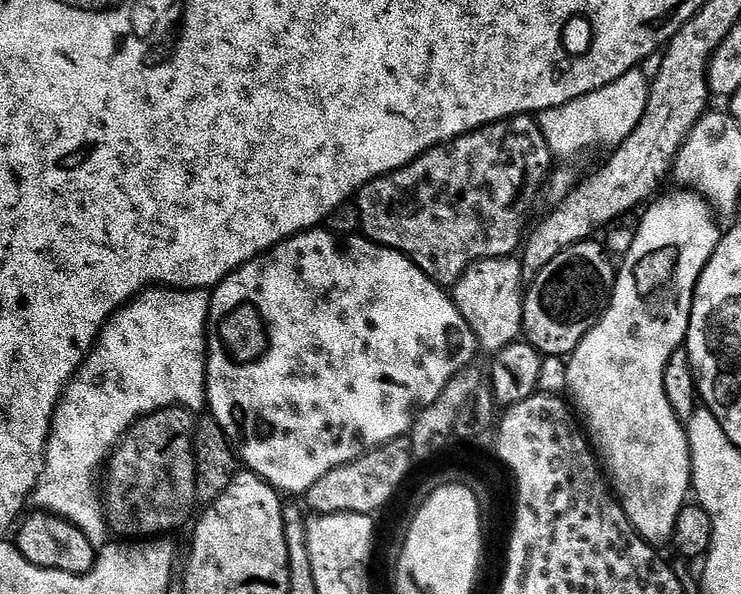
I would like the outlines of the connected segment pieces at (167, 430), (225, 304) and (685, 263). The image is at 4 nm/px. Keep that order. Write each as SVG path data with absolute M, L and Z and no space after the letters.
M173 406L171 408L159 408L157 412L151 412L148 416L143 416L141 420L136 421L128 433L124 435L124 439L120 441L118 447L113 451L110 457L110 467L108 472L108 492L106 488L106 515L108 517L108 526L113 533L116 532L120 538L160 538L164 532L172 532L175 528L180 528L188 519L191 521L192 507L197 507L198 501L196 498L196 449L194 447L194 437L196 435L197 421L192 420L193 413L187 408Z
M305 230L299 232L296 236L291 236L288 240L284 240L281 244L275 244L263 256L255 256L250 262L246 262L241 268L237 268L236 271L231 272L226 279L216 285L214 291L211 293L210 307L208 309L207 407L210 409L210 415L220 423L222 430L230 438L235 437L236 424L240 427L238 456L243 463L244 460L248 463L245 464L247 471L255 472L257 476L262 477L265 482L271 484L273 488L279 490L281 493L300 492L300 494L306 494L310 490L310 486L314 486L314 482L318 482L318 478L322 478L322 474L330 474L330 470L334 470L343 464L348 464L351 460L358 459L361 454L371 449L379 448L382 444L388 444L392 440L407 437L411 433L412 421L416 413L421 408L430 406L430 402L434 402L434 398L438 398L438 394L442 394L442 390L446 390L446 382L450 382L450 378L454 378L454 374L458 374L458 370L469 367L475 361L472 359L475 358L476 352L478 353L476 335L470 330L466 318L462 318L462 314L457 310L456 301L452 299L451 295L441 285L434 283L410 257L403 256L403 254L396 252L393 248L383 248L381 244L375 244L373 240L369 240L360 234L353 234L341 238L327 230Z
M695 190L680 191L684 192L672 192L669 196L662 197L657 204L649 203L647 205L647 208L649 207L648 213L641 218L640 225L636 228L636 237L633 238L632 245L629 246L628 253L624 256L624 265L619 265L616 273L616 289L612 292L612 300L608 303L608 309L566 360L568 363L568 388L572 391L573 401L571 400L571 403L578 409L578 416L586 429L586 435L593 449L598 453L599 463L614 489L618 503L624 508L626 518L634 526L637 534L653 546L661 546L660 544L664 543L667 545L671 541L674 534L674 522L678 522L678 514L689 499L692 486L692 459L688 449L688 434L685 425L676 417L666 398L664 371L666 370L666 362L670 362L670 354L681 351L682 345L687 341L688 323L692 313L692 299L696 293L696 283L706 266L706 262L710 262L722 235L722 228L716 225L717 217L708 201Z

